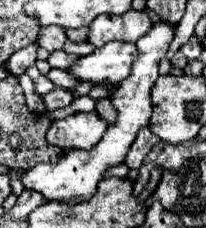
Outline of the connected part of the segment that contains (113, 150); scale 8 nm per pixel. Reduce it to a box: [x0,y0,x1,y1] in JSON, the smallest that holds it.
[21,19,175,205]

